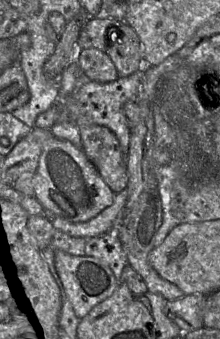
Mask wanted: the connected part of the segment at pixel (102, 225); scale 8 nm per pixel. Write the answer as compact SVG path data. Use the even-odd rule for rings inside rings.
M128 188L116 193L114 203L87 222L74 223L67 219L50 215L56 230L72 237L89 239L103 235L113 229L115 221L129 198Z

